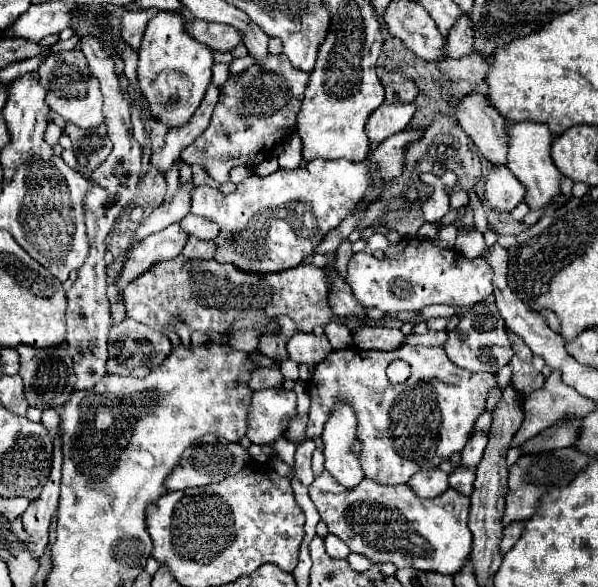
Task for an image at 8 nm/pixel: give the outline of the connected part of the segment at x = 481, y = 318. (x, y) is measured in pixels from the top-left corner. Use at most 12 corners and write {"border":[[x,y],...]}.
{"border":[[494,304],[472,306],[448,334],[446,356],[472,372],[512,358]]}

